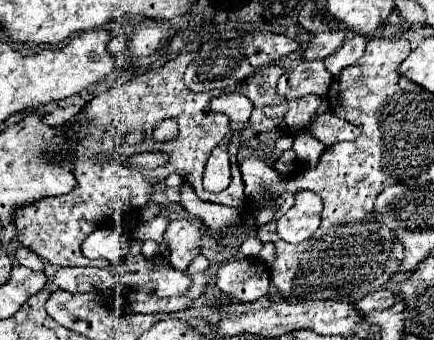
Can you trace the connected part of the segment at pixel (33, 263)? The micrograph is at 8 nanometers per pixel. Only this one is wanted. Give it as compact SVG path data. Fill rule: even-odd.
M20 246L20 248L16 250L16 260L18 260L18 264L22 264L22 266L26 266L26 268L30 268L30 270L44 270L44 263L38 254L34 254L34 252L28 250L28 248L22 248L22 246Z

